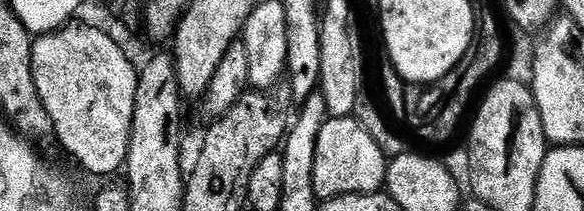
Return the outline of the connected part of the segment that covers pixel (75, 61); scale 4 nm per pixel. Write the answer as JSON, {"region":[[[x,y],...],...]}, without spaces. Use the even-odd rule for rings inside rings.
{"region":[[[70,22],[64,24],[62,28],[57,28],[53,32],[42,32],[33,41],[33,53],[31,54],[31,66],[35,74],[35,90],[39,90],[39,98],[43,102],[43,106],[47,110],[47,114],[53,123],[53,136],[55,140],[65,147],[65,152],[69,156],[74,156],[87,171],[93,176],[109,176],[112,172],[119,173],[126,167],[128,158],[129,139],[132,136],[132,120],[135,114],[135,98],[138,81],[138,69],[127,58],[127,54],[123,54],[123,50],[119,50],[119,46],[115,46],[115,42],[111,42],[111,38],[107,38],[107,34],[100,26],[94,24],[77,24],[78,22]]]}

